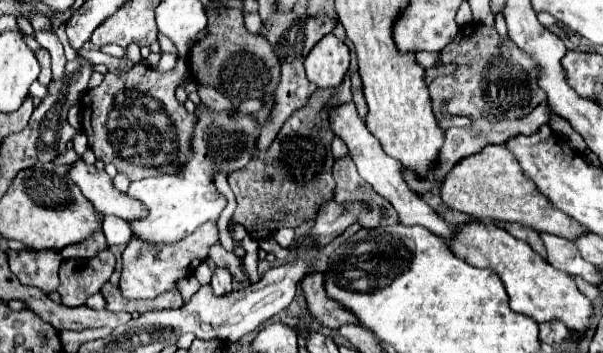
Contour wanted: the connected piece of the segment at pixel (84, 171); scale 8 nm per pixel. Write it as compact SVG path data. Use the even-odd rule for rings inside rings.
M78 159L68 165L68 177L80 187L80 191L94 205L96 211L122 217L124 221L144 215L144 207L140 207L136 199L128 199L126 193L120 193L112 187L112 179L106 175L104 169Z

